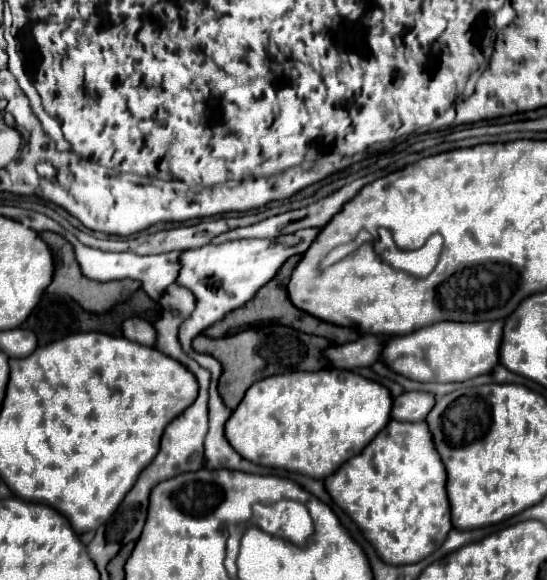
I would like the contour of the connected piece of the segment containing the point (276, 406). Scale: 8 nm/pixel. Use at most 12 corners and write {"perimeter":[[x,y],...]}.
{"perimeter":[[346,370],[254,382],[244,460],[322,480],[390,420]]}

